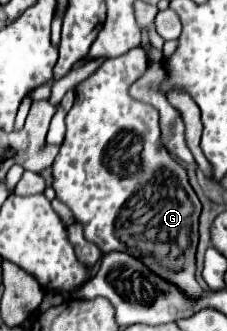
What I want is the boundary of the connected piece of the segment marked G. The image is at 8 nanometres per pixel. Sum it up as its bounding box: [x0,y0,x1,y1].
[51,48,203,300]

